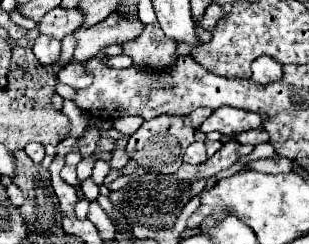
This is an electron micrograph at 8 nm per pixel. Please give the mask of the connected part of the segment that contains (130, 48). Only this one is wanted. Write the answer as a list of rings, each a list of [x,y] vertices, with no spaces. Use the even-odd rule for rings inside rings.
[[[145,25],[139,37],[125,41],[119,47],[123,49],[123,55],[133,59],[133,65],[153,71],[169,71],[177,61],[177,43],[165,37],[159,25]]]

